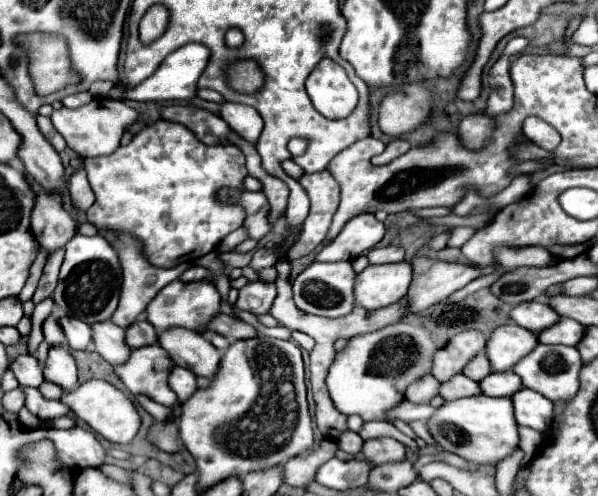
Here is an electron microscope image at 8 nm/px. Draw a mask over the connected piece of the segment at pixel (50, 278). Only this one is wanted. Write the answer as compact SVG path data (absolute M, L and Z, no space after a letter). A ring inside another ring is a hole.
M57 251L57 257L51 257L51 263L47 263L45 269L43 269L43 277L41 277L39 287L35 291L35 297L33 297L33 303L35 305L53 295L55 285L57 285L57 275L59 275L59 269L61 269L61 263L63 263L63 251Z

